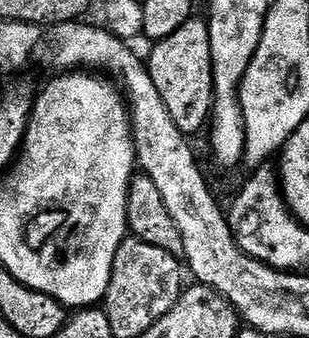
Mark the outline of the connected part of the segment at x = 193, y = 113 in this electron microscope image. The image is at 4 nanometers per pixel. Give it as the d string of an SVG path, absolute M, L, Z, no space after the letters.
M191 18L168 38L157 41L148 55L148 67L172 122L187 138L194 138L198 131L205 129L214 110L214 74L212 68L212 42L210 26L205 19Z

